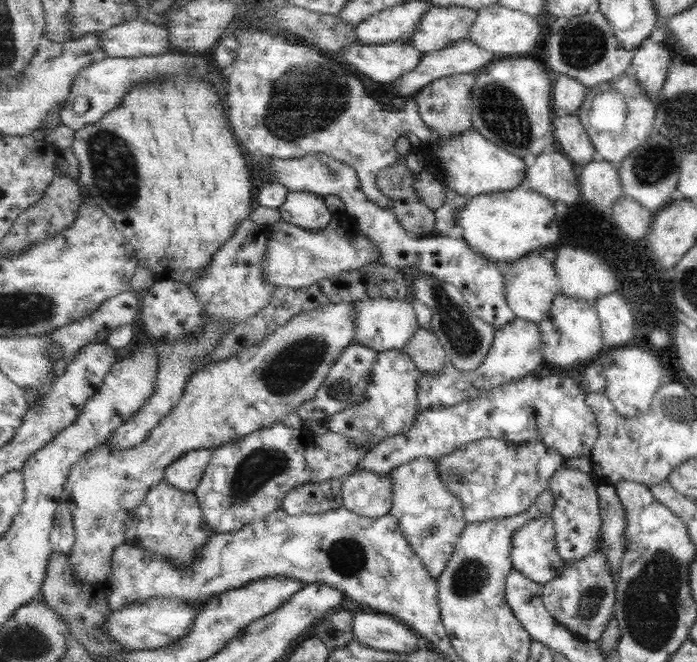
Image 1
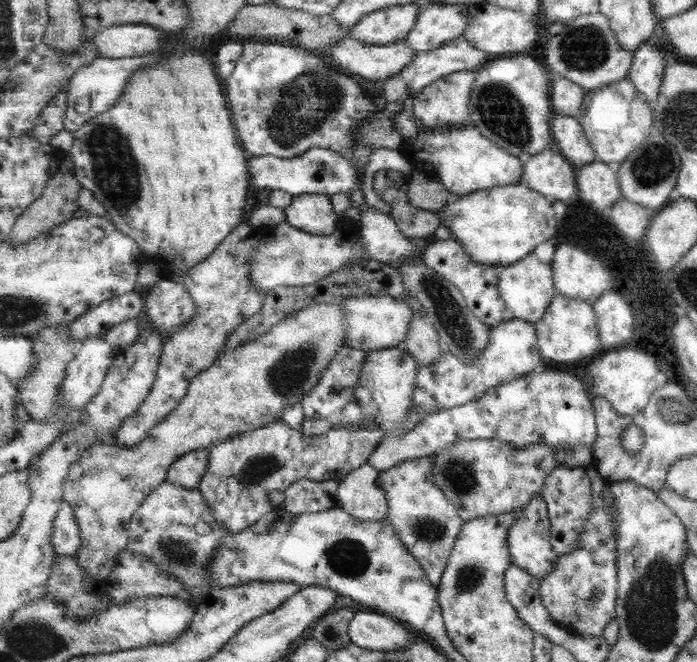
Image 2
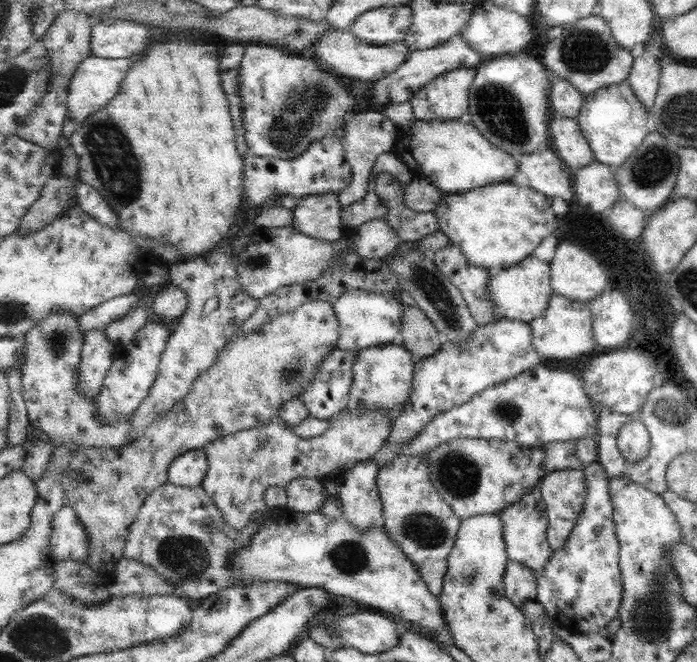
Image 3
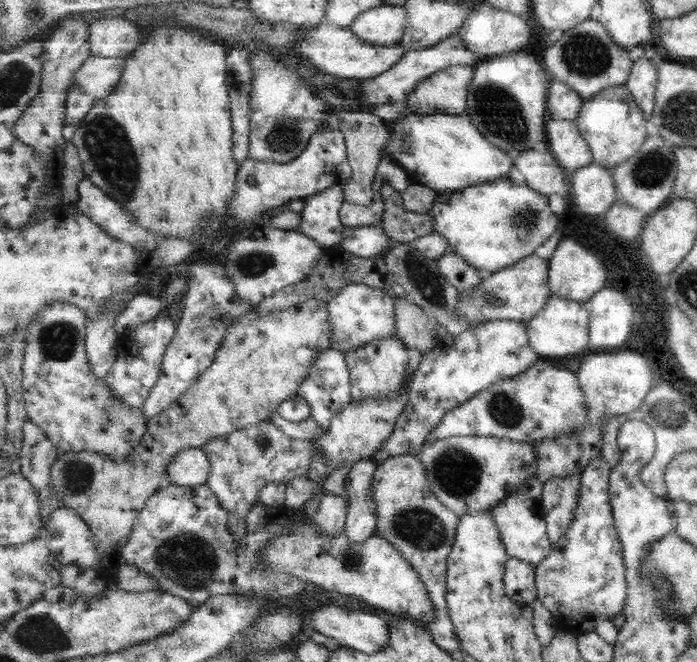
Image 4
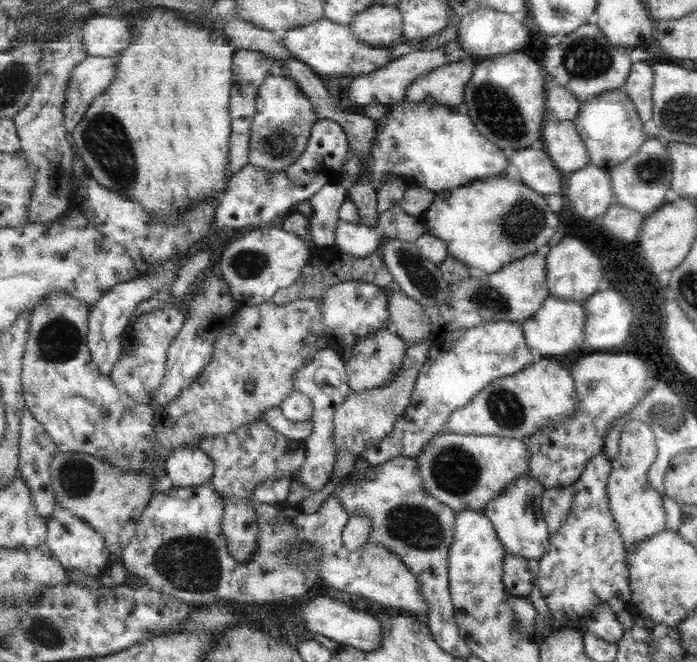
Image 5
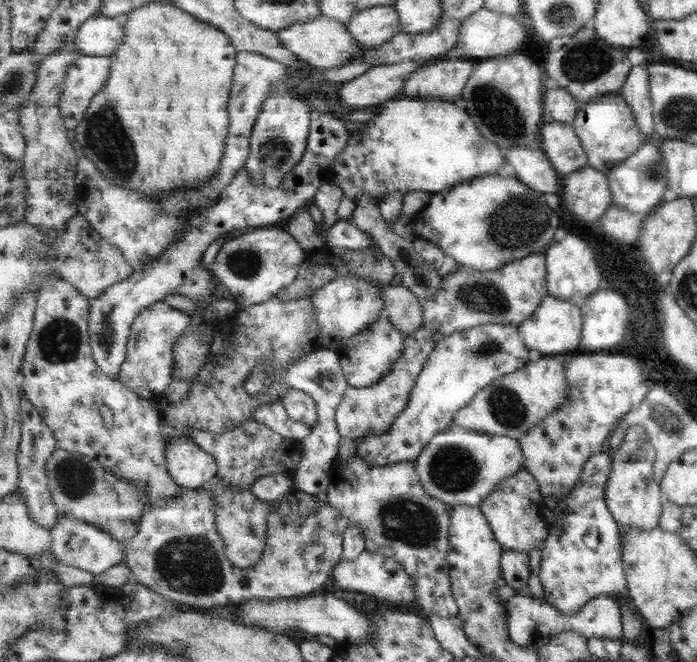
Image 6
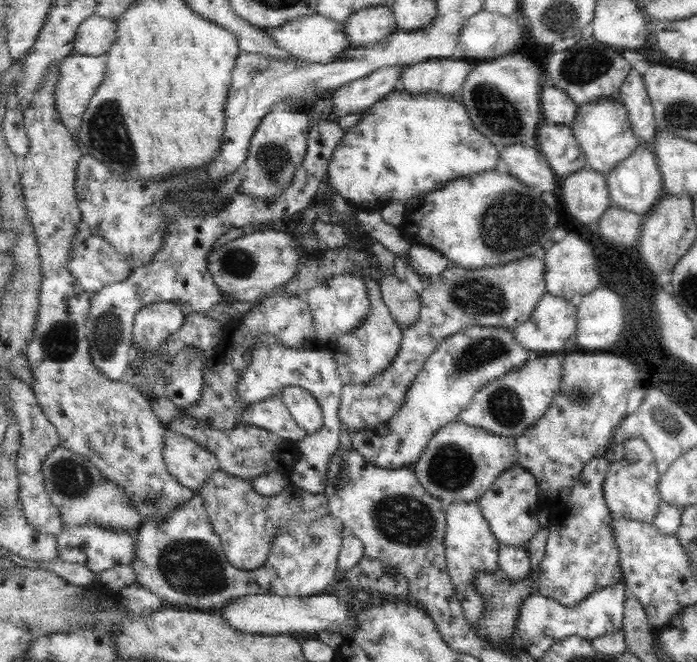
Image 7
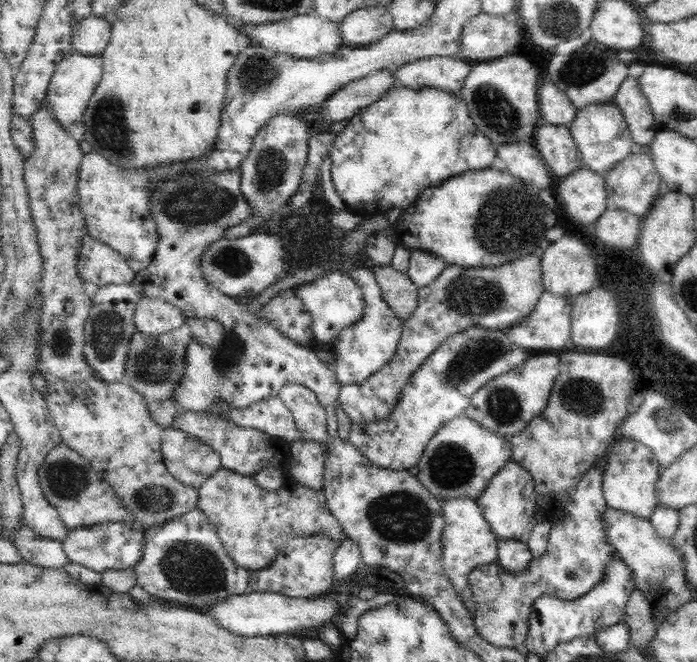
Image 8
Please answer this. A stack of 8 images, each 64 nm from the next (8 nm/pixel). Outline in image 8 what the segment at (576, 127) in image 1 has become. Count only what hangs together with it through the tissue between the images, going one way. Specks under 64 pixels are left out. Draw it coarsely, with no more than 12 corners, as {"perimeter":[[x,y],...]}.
{"perimeter":[[569,126],[537,127],[535,147],[558,178],[583,168]]}

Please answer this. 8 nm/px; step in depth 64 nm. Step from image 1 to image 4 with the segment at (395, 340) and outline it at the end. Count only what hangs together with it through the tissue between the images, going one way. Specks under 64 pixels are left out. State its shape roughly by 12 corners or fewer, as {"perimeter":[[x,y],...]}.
{"perimeter":[[347,284],[328,302],[340,352],[396,336],[395,297]]}

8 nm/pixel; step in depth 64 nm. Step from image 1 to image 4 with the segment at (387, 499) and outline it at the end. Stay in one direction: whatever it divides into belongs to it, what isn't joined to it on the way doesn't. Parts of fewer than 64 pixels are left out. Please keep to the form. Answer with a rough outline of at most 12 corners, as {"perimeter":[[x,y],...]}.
{"perimeter":[[377,463],[350,467],[344,487],[349,542],[377,530],[373,477]]}

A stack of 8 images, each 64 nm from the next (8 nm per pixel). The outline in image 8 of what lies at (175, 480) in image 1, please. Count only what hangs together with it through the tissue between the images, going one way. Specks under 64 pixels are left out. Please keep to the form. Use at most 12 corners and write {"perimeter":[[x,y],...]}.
{"perimeter":[[175,427],[164,432],[168,471],[197,489],[222,467],[219,451]]}

